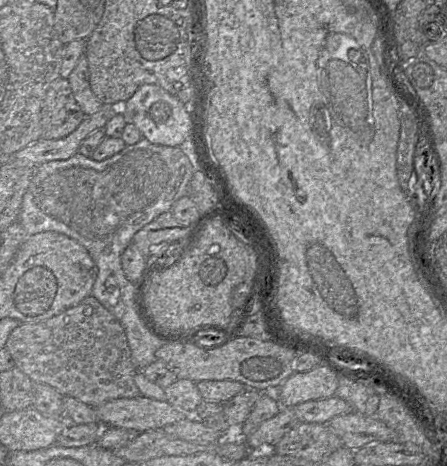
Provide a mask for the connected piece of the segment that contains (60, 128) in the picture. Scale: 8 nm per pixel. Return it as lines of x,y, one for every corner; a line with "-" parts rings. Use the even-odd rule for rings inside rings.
59,77
48,88
41,106
41,139
68,136
86,115
74,98
68,79

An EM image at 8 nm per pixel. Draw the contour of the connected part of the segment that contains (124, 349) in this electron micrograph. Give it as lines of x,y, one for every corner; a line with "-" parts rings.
94,296
38,323
22,323
9,335
6,349
16,367
33,383
48,384
63,396
98,407
110,400
141,396
134,381
139,370
119,320

